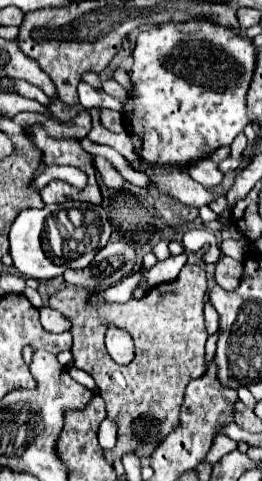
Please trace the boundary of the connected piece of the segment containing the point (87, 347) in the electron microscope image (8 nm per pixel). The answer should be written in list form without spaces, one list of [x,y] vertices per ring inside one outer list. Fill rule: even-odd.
[[[187,263],[175,281],[161,283],[149,289],[145,297],[123,305],[91,307],[87,301],[92,293],[85,289],[66,287],[58,292],[49,299],[49,307],[61,311],[71,321],[73,363],[95,379],[107,407],[107,419],[117,425],[117,443],[113,449],[103,451],[105,461],[115,465],[127,453],[149,459],[153,449],[181,425],[179,413],[185,387],[205,373],[205,271]],[[109,325],[131,333],[135,357],[129,365],[115,363],[107,353],[105,333]]]

